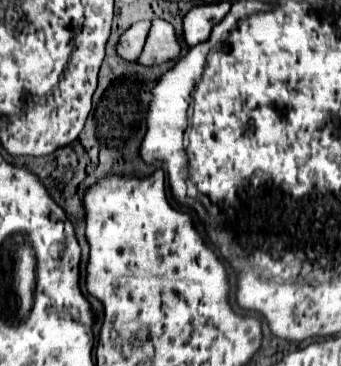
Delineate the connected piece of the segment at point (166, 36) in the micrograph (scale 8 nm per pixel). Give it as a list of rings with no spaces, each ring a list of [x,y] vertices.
[[[156,18],[152,20],[146,44],[144,44],[144,52],[138,56],[136,64],[140,66],[154,66],[154,64],[162,64],[166,60],[176,58],[180,52],[180,42],[174,34],[172,24]]]

